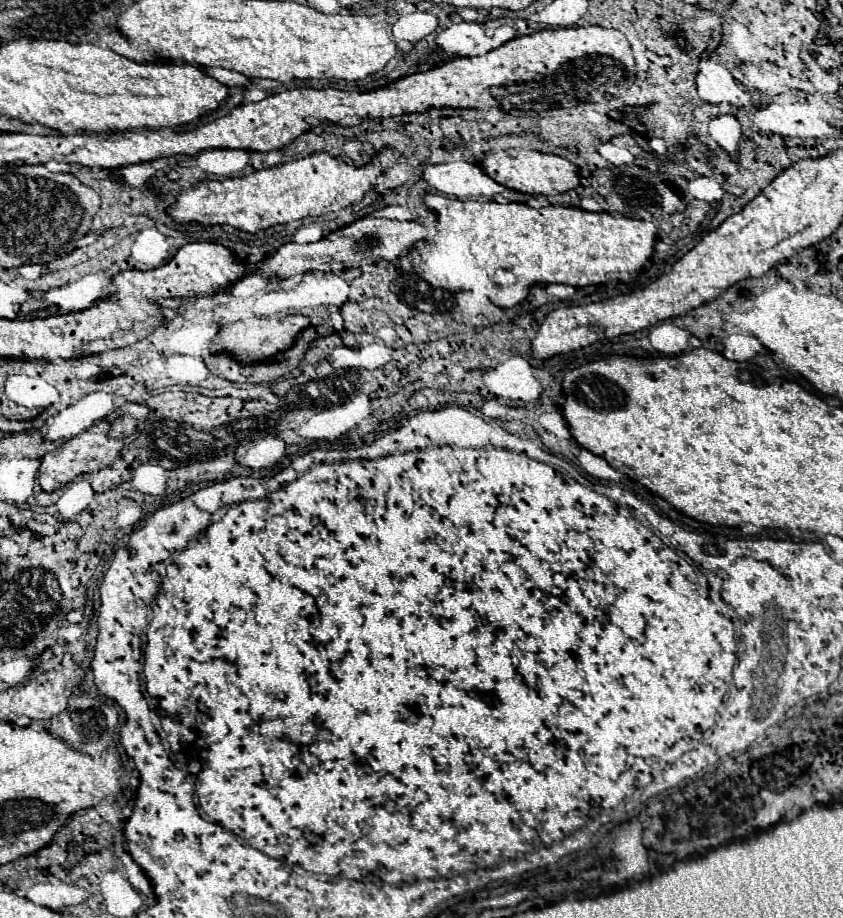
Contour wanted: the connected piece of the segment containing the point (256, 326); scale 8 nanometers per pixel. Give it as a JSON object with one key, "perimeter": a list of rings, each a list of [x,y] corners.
{"perimeter":[[[301,314],[285,318],[245,318],[231,324],[223,324],[219,330],[219,340],[211,344],[211,352],[225,352],[239,364],[273,364],[283,362],[287,350],[293,346],[295,338],[309,326],[309,318]]]}

